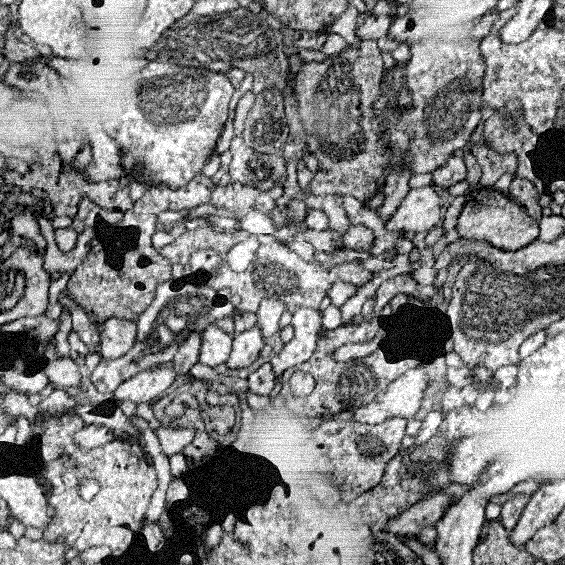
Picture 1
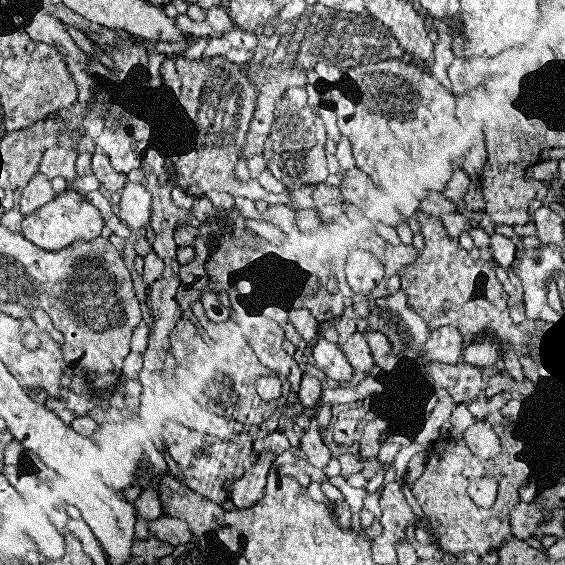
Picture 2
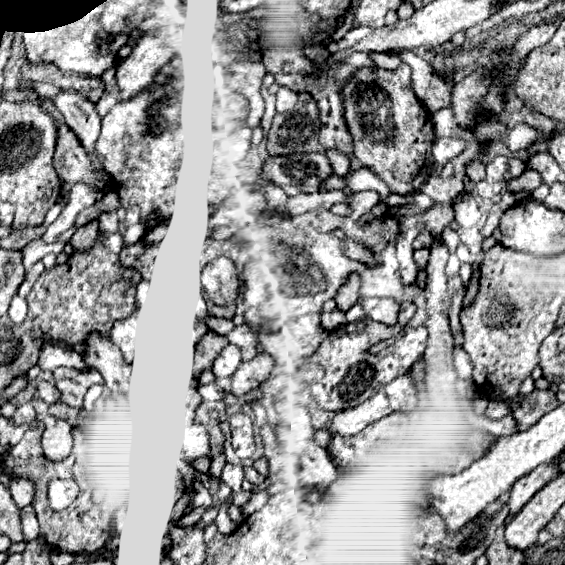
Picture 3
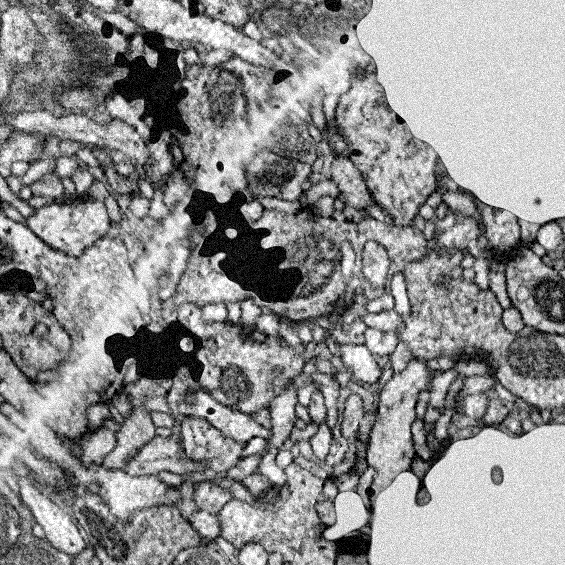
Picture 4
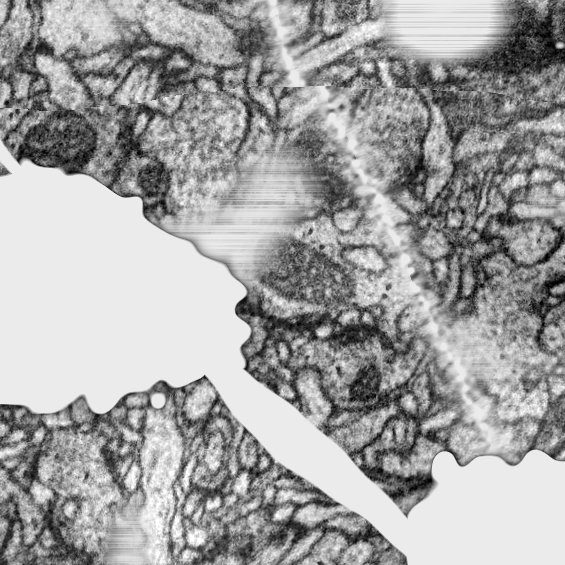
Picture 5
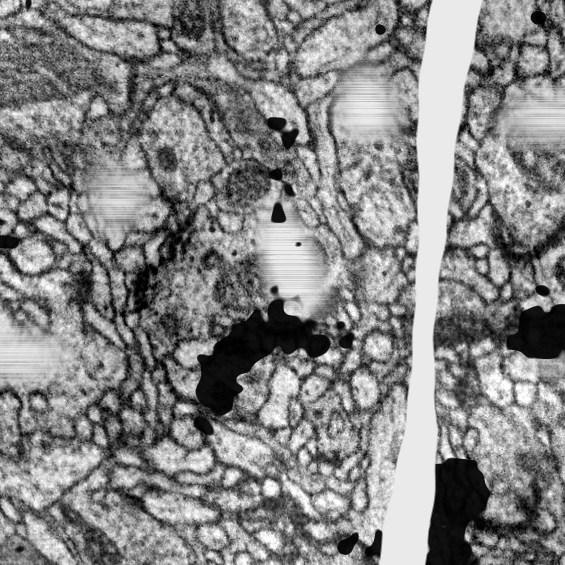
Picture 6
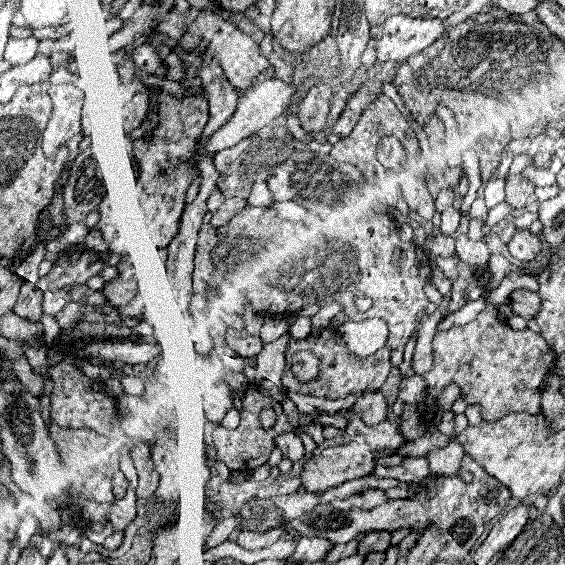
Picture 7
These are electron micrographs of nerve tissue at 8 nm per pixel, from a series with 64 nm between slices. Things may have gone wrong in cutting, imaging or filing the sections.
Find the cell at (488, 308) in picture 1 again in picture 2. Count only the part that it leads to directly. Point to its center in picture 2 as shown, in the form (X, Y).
(85, 291)

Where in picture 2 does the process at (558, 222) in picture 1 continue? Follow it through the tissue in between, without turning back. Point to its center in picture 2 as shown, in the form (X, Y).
(10, 220)

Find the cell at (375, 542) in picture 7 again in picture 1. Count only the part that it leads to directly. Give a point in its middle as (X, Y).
(427, 513)

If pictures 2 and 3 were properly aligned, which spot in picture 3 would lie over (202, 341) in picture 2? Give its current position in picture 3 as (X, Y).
(399, 339)

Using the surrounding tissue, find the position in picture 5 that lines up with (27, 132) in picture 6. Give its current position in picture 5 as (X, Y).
(544, 112)

